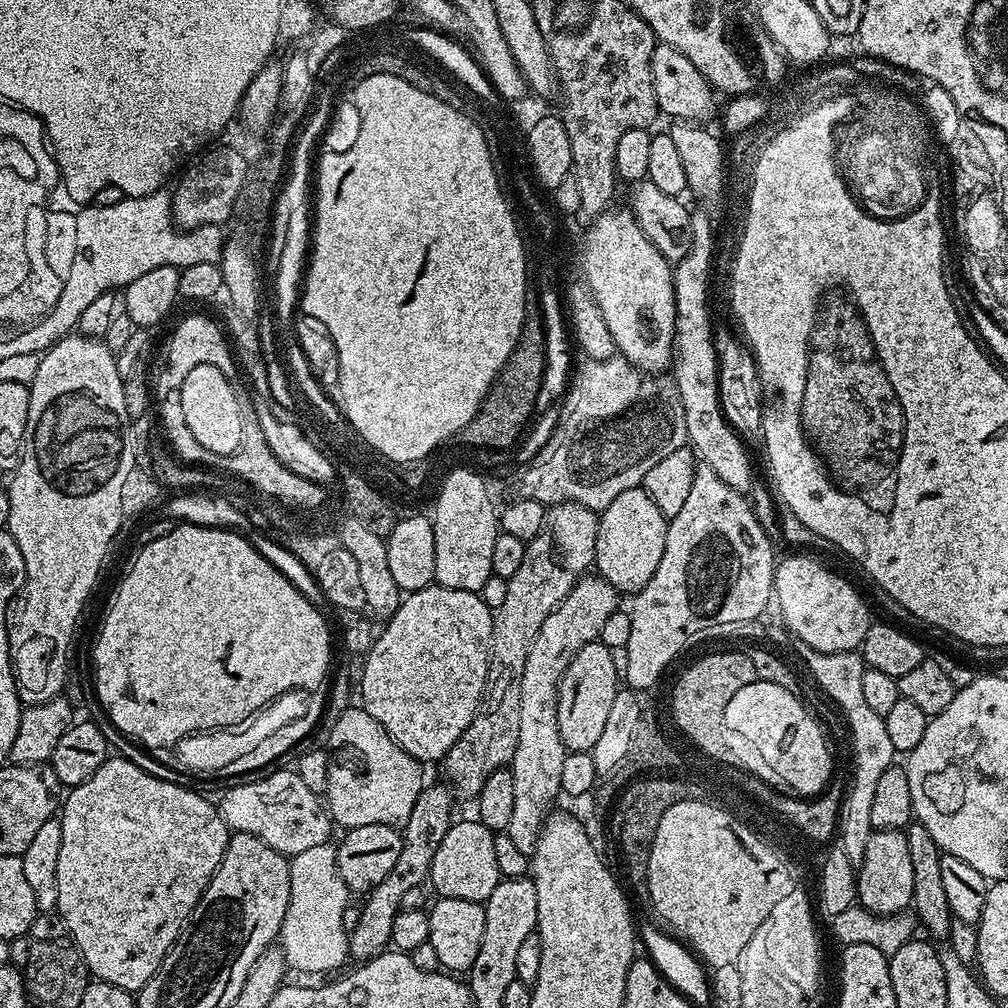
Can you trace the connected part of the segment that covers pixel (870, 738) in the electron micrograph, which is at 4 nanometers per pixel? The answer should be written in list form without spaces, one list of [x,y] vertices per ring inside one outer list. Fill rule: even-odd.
[[[804,648],[804,660],[808,663],[806,672],[813,676],[821,691],[827,694],[843,715],[848,726],[848,736],[852,740],[852,785],[847,785],[844,799],[840,801],[840,823],[838,825],[838,847],[850,862],[857,866],[864,860],[866,842],[870,842],[874,831],[870,822],[874,793],[878,778],[886,769],[893,767],[897,752],[890,743],[890,734],[882,716],[874,714],[874,709],[866,702],[862,691],[862,674],[866,667],[864,657],[854,652],[816,652]]]

